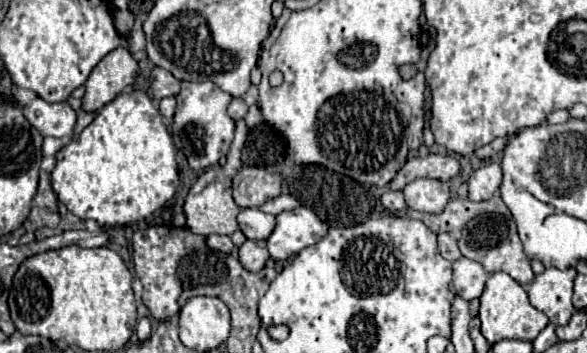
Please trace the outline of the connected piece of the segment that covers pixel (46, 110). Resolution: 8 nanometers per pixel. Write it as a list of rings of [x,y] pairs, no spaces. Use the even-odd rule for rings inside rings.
[[[36,98],[32,104],[24,106],[22,112],[43,137],[70,138],[76,126],[76,112],[68,102],[50,104],[42,98]]]

